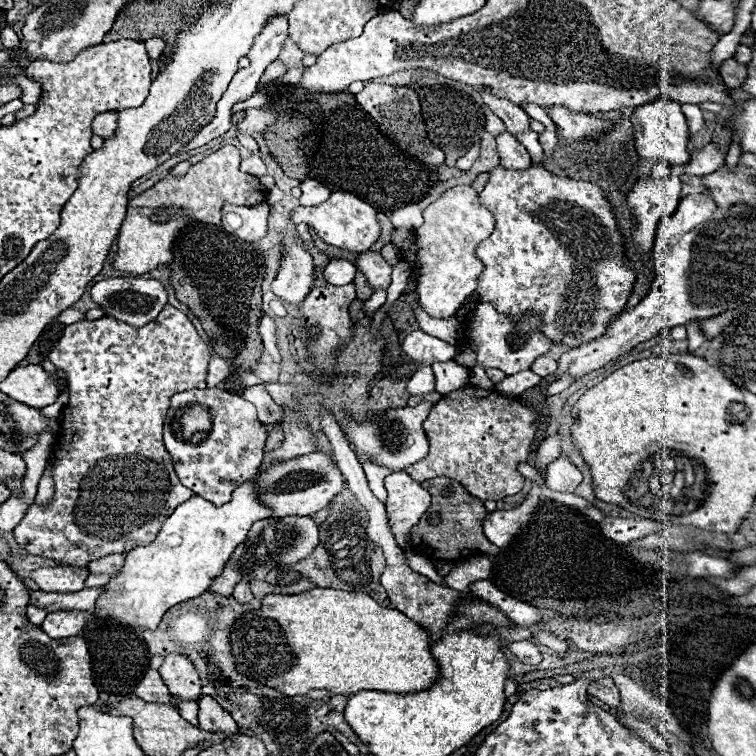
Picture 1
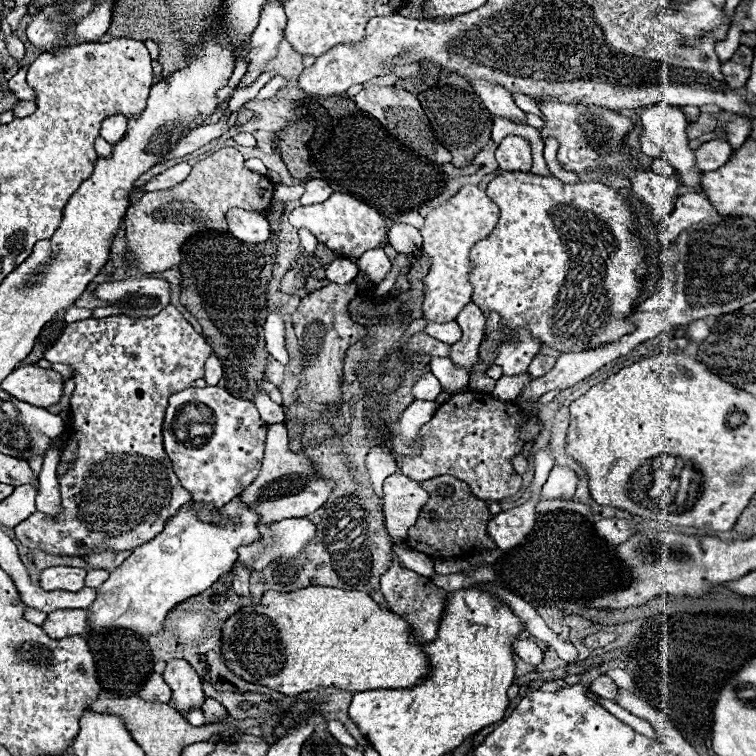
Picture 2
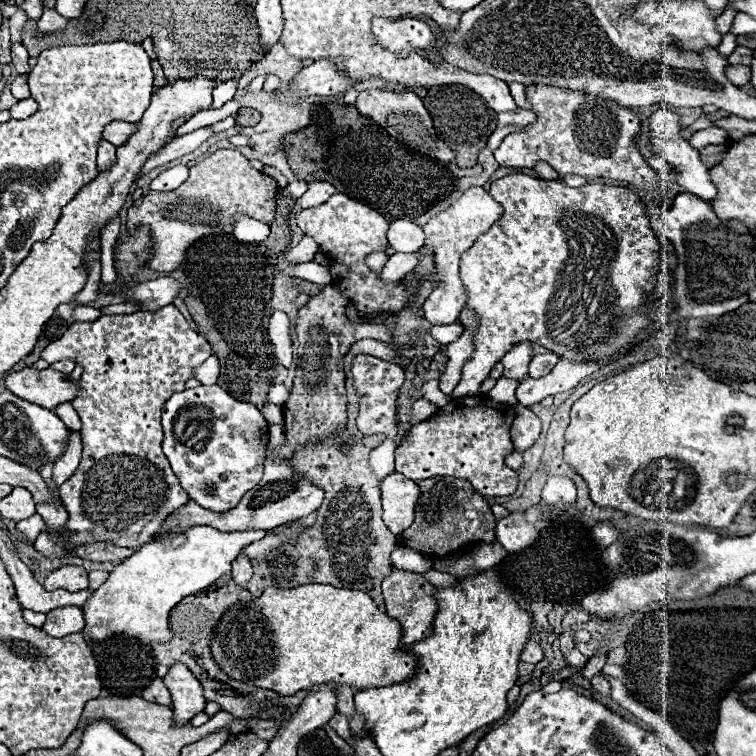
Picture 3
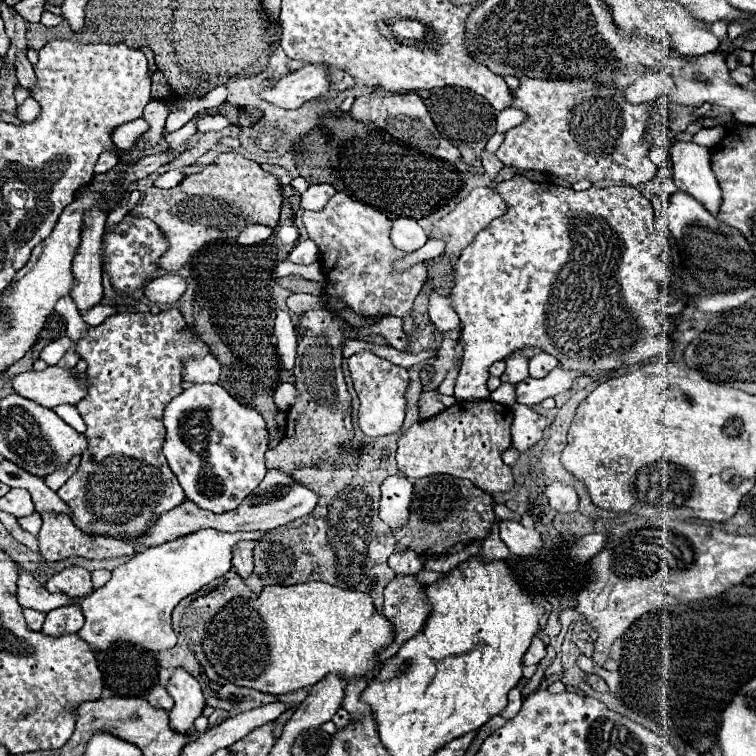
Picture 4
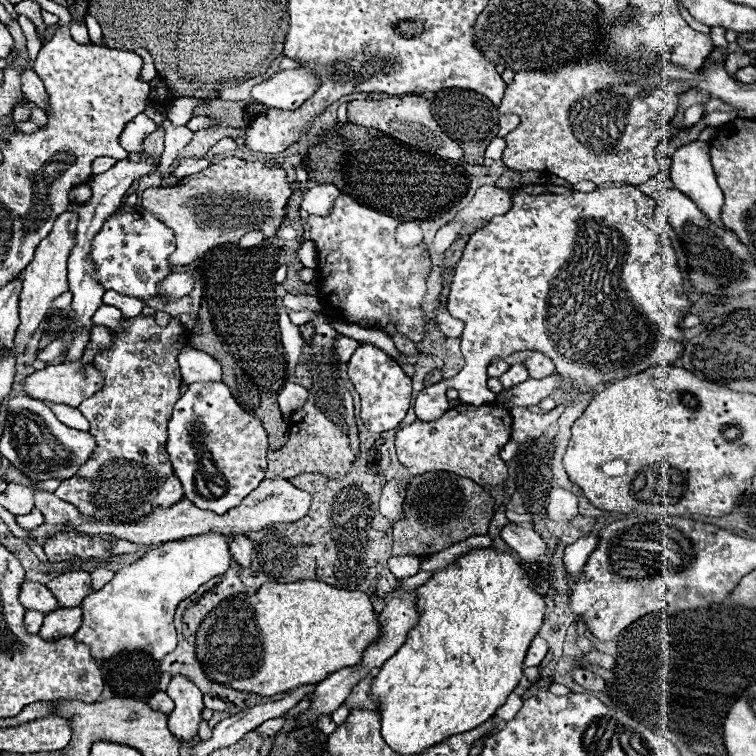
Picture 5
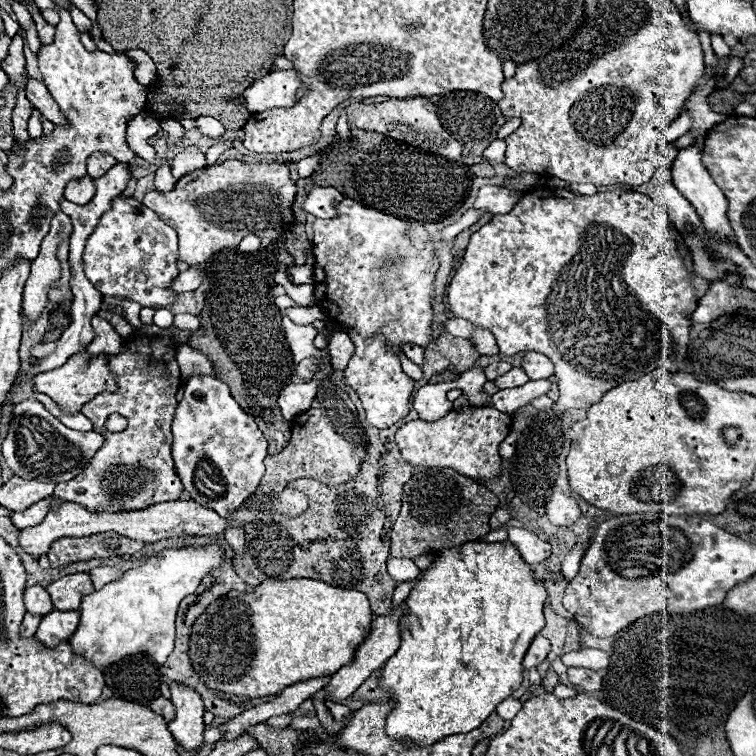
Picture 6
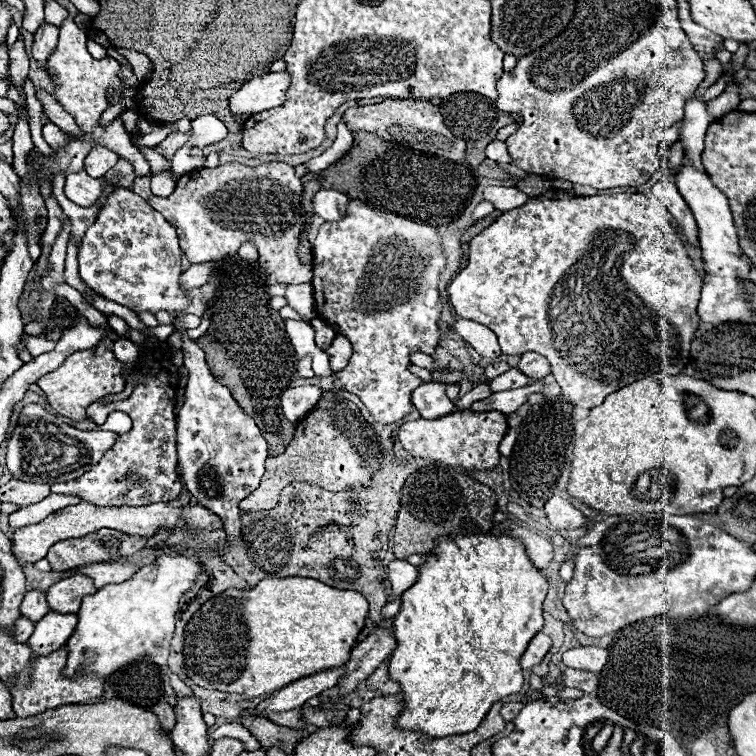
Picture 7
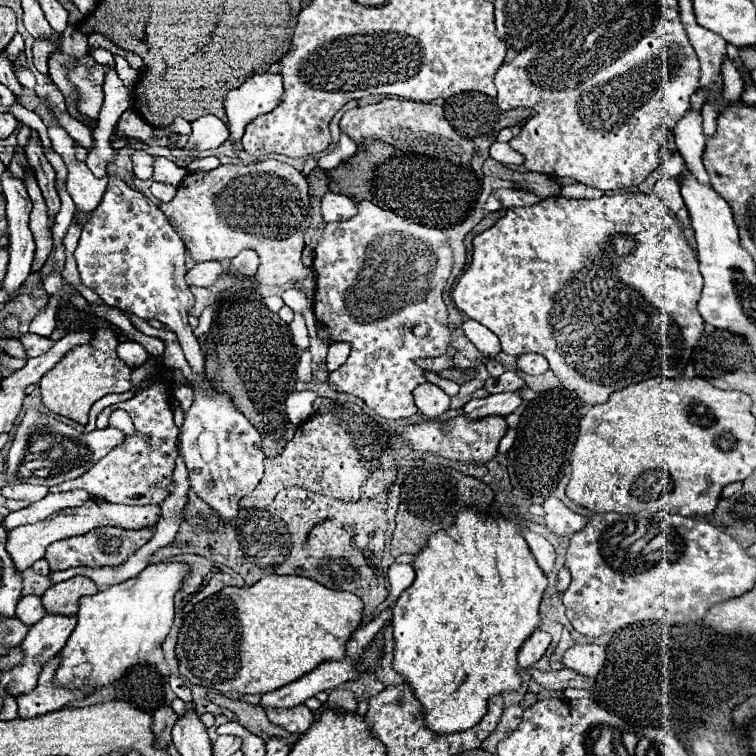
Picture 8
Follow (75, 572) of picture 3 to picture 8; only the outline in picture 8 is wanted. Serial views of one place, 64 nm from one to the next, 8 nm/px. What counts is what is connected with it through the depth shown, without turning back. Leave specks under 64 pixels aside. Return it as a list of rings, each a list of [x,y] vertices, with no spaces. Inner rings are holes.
[[[74,576],[50,586],[42,594],[42,604],[46,612],[52,614],[76,614],[76,604],[80,596],[92,596],[92,592],[98,592],[98,586],[90,578]]]

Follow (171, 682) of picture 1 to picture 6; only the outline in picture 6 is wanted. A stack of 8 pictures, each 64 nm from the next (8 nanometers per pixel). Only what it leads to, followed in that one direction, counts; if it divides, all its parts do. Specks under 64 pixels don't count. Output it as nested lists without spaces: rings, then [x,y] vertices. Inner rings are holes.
[[[172,682],[170,692],[172,702],[176,706],[176,716],[172,722],[168,722],[172,736],[186,750],[200,750],[200,746],[204,744],[204,706],[200,694],[182,682]]]

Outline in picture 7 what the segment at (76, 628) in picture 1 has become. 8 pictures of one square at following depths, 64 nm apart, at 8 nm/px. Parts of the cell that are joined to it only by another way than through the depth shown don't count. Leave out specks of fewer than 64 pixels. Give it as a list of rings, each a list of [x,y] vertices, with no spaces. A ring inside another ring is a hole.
[[[48,612],[42,620],[36,622],[36,630],[30,636],[28,644],[36,656],[46,656],[62,648],[76,628],[76,614],[58,614]]]

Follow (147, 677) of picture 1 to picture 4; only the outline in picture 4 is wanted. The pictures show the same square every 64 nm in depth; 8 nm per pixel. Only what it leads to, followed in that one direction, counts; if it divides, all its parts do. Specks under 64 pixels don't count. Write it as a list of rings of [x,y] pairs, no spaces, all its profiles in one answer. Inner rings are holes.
[[[156,684],[156,686],[148,692],[146,700],[148,700],[152,706],[156,706],[156,708],[164,708],[164,710],[170,710],[170,708],[174,706],[174,702],[172,702],[172,698],[168,696],[166,688],[160,686],[160,684]]]

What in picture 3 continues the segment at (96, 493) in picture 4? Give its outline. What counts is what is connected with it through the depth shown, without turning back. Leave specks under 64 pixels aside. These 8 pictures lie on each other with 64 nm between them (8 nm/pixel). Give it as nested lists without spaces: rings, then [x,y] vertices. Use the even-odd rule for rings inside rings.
[[[172,304],[164,306],[158,312],[134,312],[134,314],[118,314],[118,316],[100,316],[94,322],[74,322],[72,326],[68,326],[68,330],[50,346],[46,346],[42,350],[42,358],[50,364],[58,362],[58,360],[74,360],[76,364],[82,364],[82,378],[78,380],[78,396],[76,400],[72,400],[74,410],[80,416],[82,428],[80,428],[80,438],[82,438],[82,460],[80,466],[76,468],[76,472],[60,486],[60,498],[62,504],[68,510],[68,520],[66,526],[62,530],[62,536],[68,536],[68,548],[76,548],[80,544],[94,544],[98,540],[104,542],[114,542],[116,546],[124,546],[124,548],[140,548],[140,544],[146,544],[154,538],[154,534],[162,528],[164,520],[176,512],[176,508],[180,508],[180,504],[186,504],[190,498],[188,494],[180,488],[178,478],[174,476],[164,452],[162,452],[162,426],[160,426],[160,416],[162,416],[162,408],[168,400],[168,396],[172,396],[174,392],[182,392],[184,384],[194,378],[194,368],[198,368],[208,356],[212,356],[212,348],[210,344],[196,332],[190,328],[190,324],[186,322],[186,318],[178,312],[178,308],[174,308]]]

